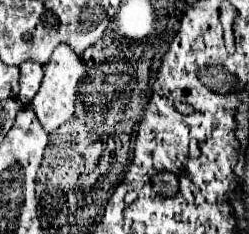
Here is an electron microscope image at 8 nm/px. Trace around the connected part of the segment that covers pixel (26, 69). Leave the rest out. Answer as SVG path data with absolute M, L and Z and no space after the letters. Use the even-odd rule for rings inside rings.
M26 60L20 64L20 92L18 92L18 100L28 106L30 98L34 98L34 94L38 92L38 86L42 82L42 74L44 68L40 62L34 60Z

